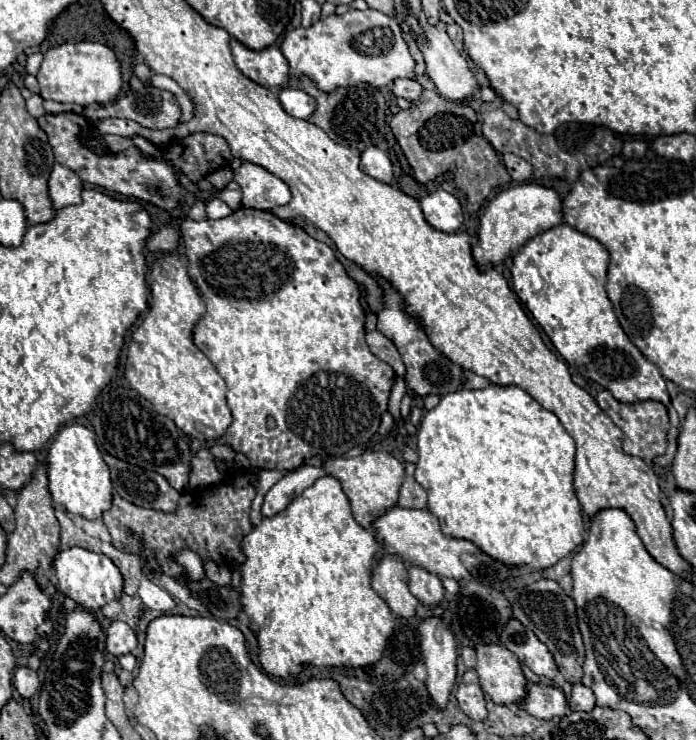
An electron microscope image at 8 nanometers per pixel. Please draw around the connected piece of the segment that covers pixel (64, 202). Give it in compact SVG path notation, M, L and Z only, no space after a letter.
M55 163L49 177L49 197L53 201L53 207L63 209L69 205L79 205L81 191L83 191L83 181L79 179L79 175L69 167Z

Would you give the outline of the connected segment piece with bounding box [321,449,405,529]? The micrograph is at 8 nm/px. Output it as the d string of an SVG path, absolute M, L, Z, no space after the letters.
M373 449L365 451L359 457L351 457L351 459L347 459L347 457L325 459L321 467L327 471L327 475L341 481L343 491L351 503L353 519L365 529L371 529L371 523L383 511L391 509L397 503L397 493L399 493L399 487L403 483L403 475L405 475L403 465L393 455L389 455L385 451L373 451Z

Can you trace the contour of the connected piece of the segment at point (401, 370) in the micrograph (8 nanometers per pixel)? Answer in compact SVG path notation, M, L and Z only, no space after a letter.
M369 331L369 333L367 333L367 345L369 345L369 349L371 349L379 359L383 359L385 363L389 363L389 365L395 369L397 377L403 377L403 375L405 375L405 365L403 365L403 359L401 359L399 351L395 349L395 345L393 345L383 333L379 333L379 331Z

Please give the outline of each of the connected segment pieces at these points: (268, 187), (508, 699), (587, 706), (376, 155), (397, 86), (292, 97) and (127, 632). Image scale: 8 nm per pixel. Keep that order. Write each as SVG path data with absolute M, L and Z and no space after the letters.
M243 163L235 171L235 181L239 183L243 193L243 207L271 211L291 201L289 187L279 177L271 175L259 165Z
M477 645L475 671L479 675L481 689L495 703L517 703L523 699L525 675L521 673L519 659L501 645Z
M575 683L573 685L573 695L571 701L577 705L579 711L591 711L595 707L595 695L589 687L585 687L583 683Z
M369 147L367 151L361 153L361 169L369 177L383 181L383 183L391 183L391 179L393 179L393 165L391 165L389 157L377 147Z
M395 79L393 83L393 95L403 97L407 101L415 101L421 95L421 91L423 87L413 79Z
M285 87L279 93L279 101L283 105L283 109L297 119L309 119L315 111L315 99L311 99L311 95L307 95L301 89L295 87Z
M111 621L105 633L107 633L107 651L115 657L131 653L137 647L137 637L133 629L123 621Z

